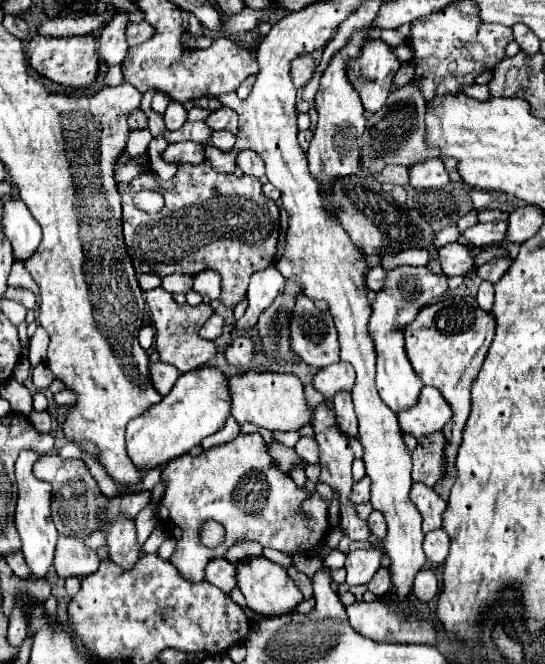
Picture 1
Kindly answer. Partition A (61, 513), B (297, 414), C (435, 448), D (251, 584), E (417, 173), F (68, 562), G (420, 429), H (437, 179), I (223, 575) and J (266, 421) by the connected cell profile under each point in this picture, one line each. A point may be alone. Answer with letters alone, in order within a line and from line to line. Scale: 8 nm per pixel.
A
B J
C
D
E H
F
G
I

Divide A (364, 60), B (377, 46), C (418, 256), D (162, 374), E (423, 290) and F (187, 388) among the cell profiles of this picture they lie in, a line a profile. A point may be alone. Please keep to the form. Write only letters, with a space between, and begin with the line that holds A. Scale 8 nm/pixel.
A B
C
D
E
F

